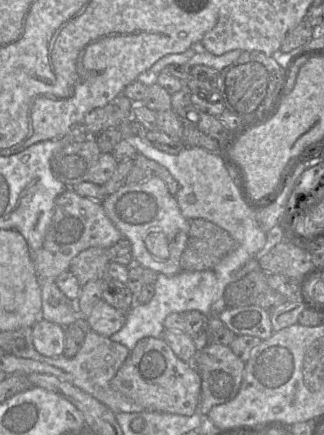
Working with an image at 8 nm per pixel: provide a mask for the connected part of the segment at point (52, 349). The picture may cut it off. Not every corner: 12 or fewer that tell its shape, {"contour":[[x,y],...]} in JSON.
{"contour":[[41,318],[32,342],[43,356],[63,355],[65,328]]}

